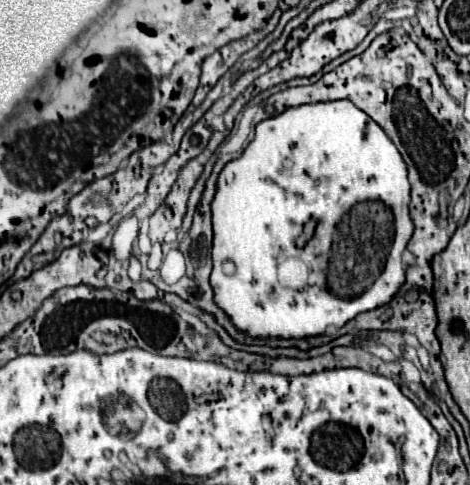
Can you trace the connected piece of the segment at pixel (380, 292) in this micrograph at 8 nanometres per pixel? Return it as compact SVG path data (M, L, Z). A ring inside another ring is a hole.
M349 100L297 106L259 122L255 138L245 152L229 162L219 174L217 194L211 204L215 234L211 286L215 290L217 306L231 314L231 320L239 330L245 330L255 338L305 338L323 334L327 326L341 328L363 310L387 304L399 292L405 278L401 254L413 234L409 192L407 168L403 166L403 158L395 144L383 134L377 122ZM307 208L335 208L339 224L307 222ZM367 222L375 222L373 228L381 228L383 224L383 240L371 238ZM307 224L313 226L311 234L307 232ZM301 236L309 238L299 244ZM291 256L303 258L309 264L309 280L299 290L285 288L277 280L279 260ZM227 260L235 264L235 274L223 274L221 266Z

